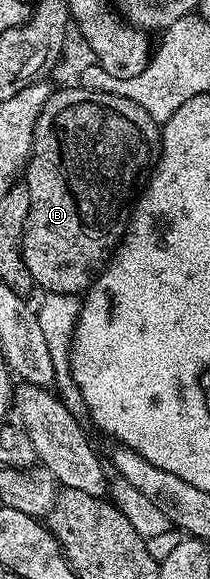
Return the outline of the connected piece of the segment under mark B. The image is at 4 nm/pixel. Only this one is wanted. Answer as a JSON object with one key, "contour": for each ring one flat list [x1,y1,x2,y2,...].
{"contour":[[55,89,36,120,30,159,24,181,30,207,22,233,22,255,35,287,46,294,81,295,89,290,110,255,118,249,130,224,134,204,162,154,160,124,140,106,124,96,108,92]]}

